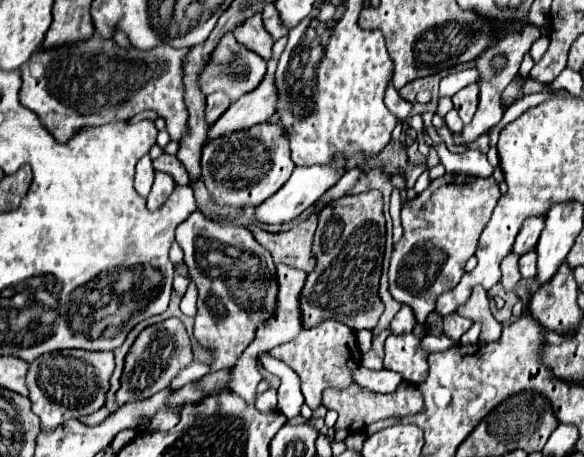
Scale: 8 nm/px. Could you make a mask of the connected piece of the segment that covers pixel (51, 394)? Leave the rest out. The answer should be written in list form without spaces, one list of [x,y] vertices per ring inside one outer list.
[[[56,351],[36,357],[28,365],[26,385],[30,391],[32,411],[40,417],[40,431],[52,431],[68,419],[88,415],[98,411],[106,401],[106,391],[110,389],[108,379],[114,371],[112,351]]]

